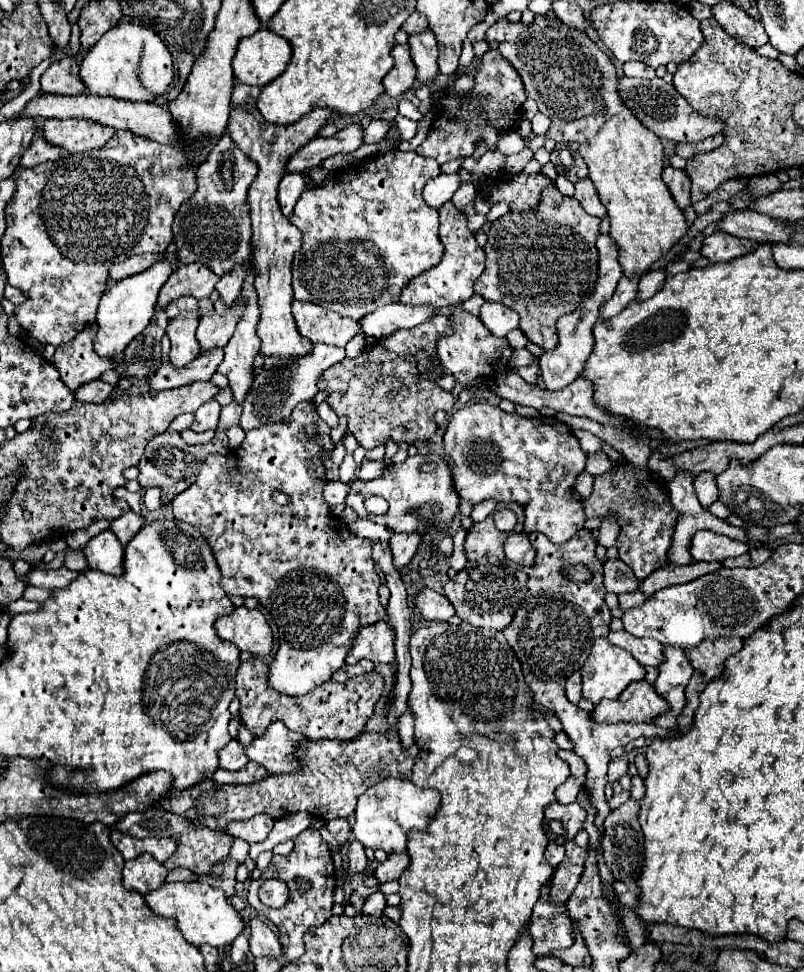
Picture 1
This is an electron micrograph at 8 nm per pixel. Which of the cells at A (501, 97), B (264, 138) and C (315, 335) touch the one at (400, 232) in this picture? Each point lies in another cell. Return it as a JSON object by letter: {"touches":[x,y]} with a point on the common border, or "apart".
{"A":{"touches":[428,157]},"B":{"touches":[295,254]},"C":{"touches":[326,309]}}

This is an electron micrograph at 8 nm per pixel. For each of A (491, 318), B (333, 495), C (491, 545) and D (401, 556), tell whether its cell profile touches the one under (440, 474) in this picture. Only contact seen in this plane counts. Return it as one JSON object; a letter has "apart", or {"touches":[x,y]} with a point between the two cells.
{"A":"apart","B":{"touches":[347,493]},"C":"apart","D":{"touches":[410,532]}}

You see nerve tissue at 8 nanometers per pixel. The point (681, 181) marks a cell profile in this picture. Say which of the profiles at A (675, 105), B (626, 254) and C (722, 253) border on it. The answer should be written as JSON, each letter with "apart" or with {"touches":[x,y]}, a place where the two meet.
{"A":"apart","B":{"touches":[669,189]},"C":"apart"}

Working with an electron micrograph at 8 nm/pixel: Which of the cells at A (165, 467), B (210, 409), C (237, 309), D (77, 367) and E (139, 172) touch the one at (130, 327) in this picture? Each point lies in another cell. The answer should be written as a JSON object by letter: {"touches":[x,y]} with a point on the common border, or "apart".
{"A":"apart","B":"apart","C":"apart","D":{"touches":[96,350]},"E":{"touches":[99,303]}}

